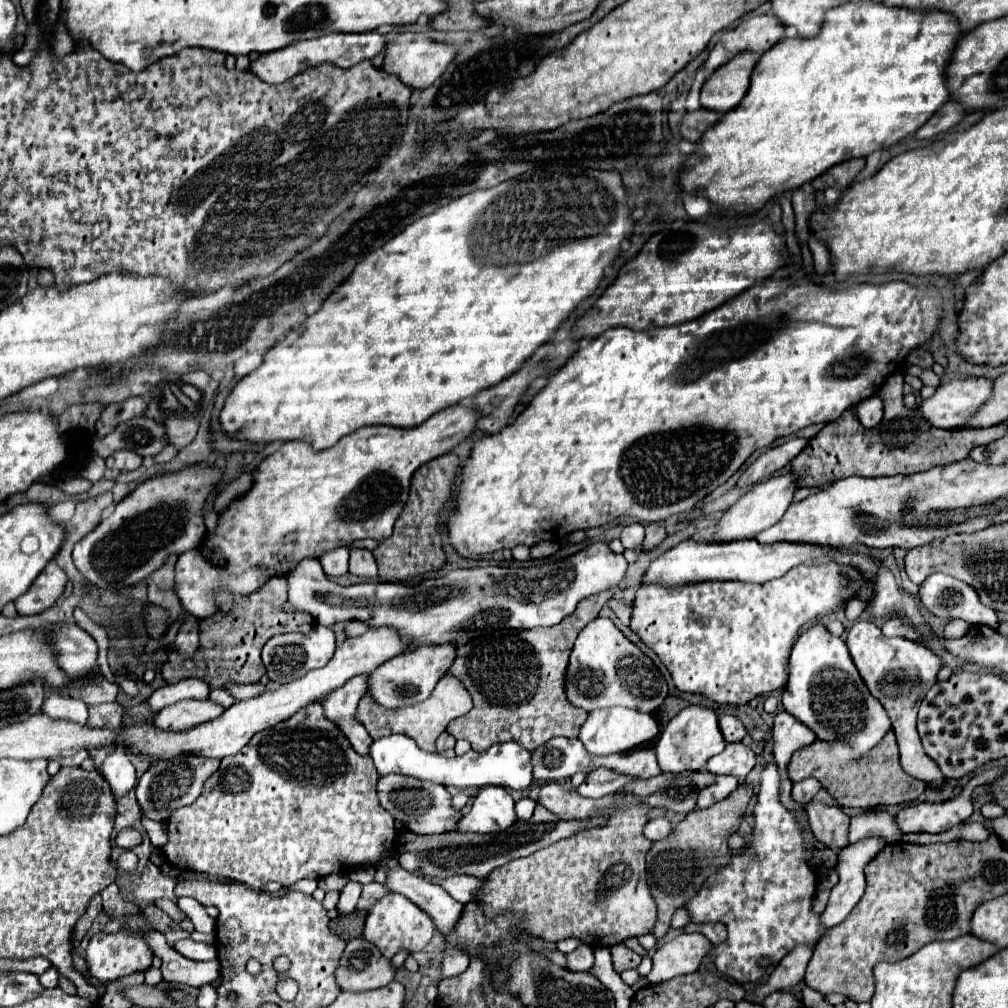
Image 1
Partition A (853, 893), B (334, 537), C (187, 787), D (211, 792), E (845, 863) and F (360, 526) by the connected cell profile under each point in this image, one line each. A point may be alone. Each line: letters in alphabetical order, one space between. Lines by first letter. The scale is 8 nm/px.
A E
B F
C
D

